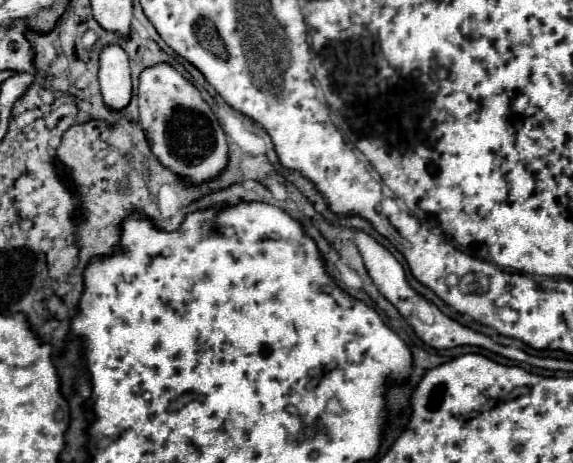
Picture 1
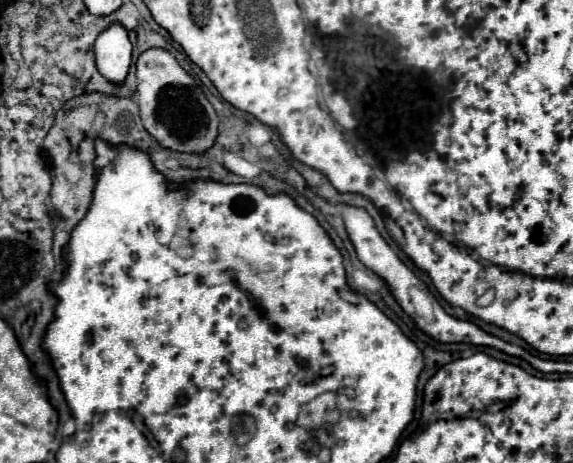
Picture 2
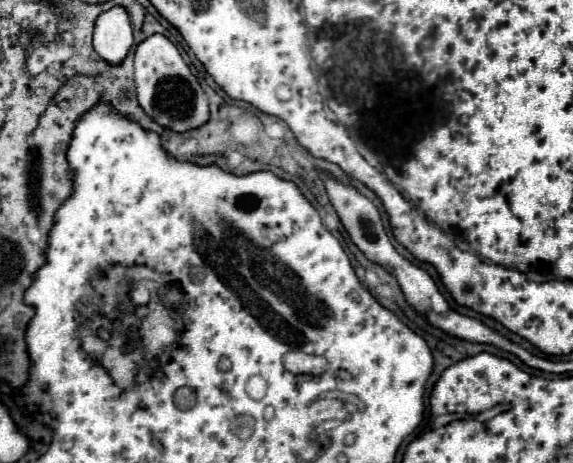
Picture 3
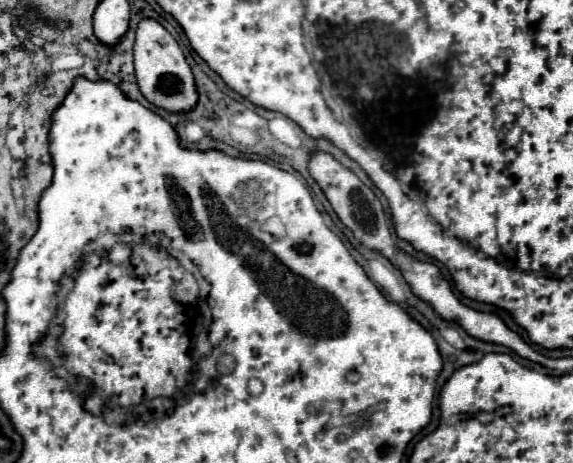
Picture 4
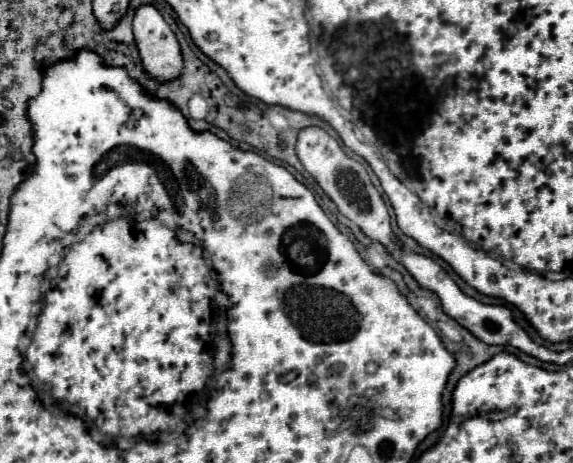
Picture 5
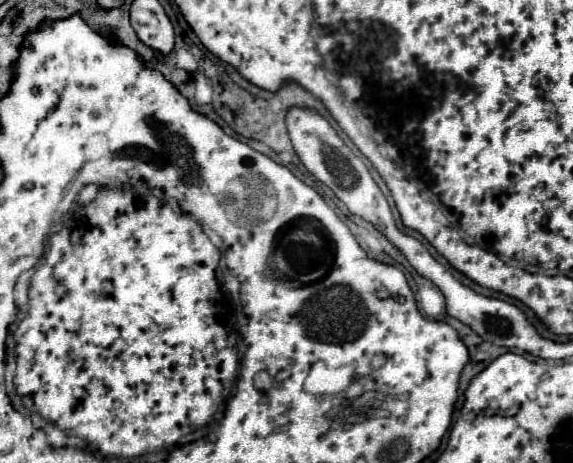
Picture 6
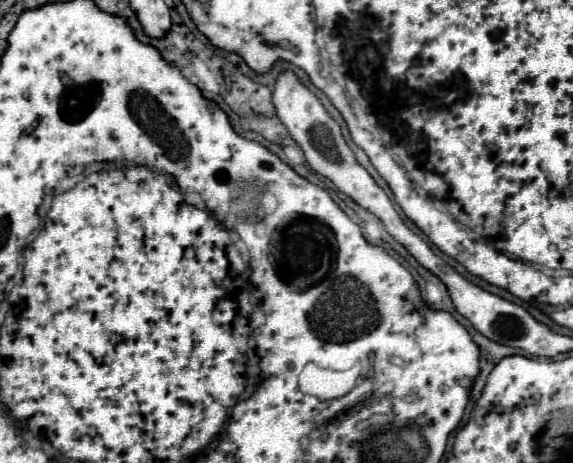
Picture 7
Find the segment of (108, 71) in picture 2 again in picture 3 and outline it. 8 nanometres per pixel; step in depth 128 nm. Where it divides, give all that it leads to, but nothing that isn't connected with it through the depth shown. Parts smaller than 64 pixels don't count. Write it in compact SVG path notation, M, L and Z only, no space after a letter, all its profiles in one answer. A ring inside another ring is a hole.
M112 6L96 18L94 50L108 64L118 64L120 60L124 60L132 44L132 24L126 8Z

